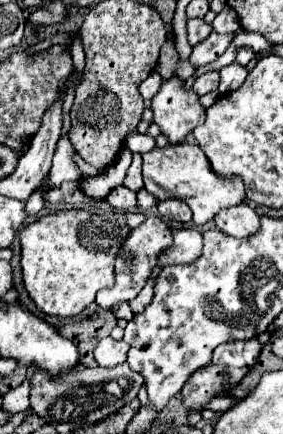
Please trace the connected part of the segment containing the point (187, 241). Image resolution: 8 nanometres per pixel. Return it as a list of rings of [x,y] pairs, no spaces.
[[[196,228],[174,230],[174,244],[158,256],[158,266],[194,262],[202,252],[202,234]]]

